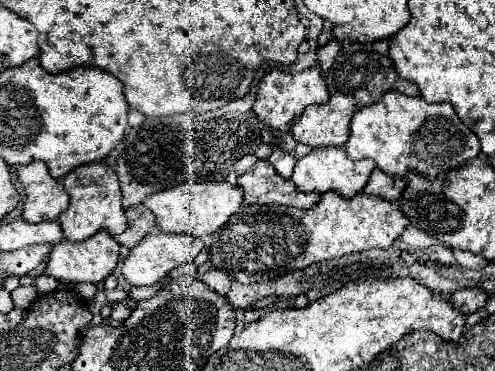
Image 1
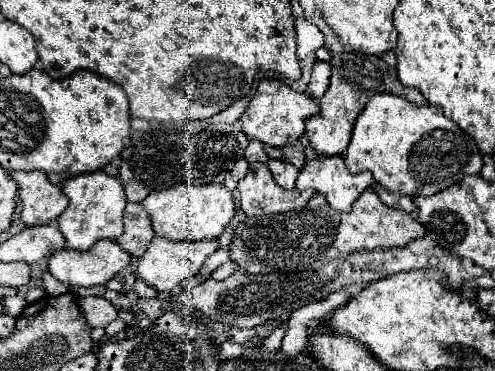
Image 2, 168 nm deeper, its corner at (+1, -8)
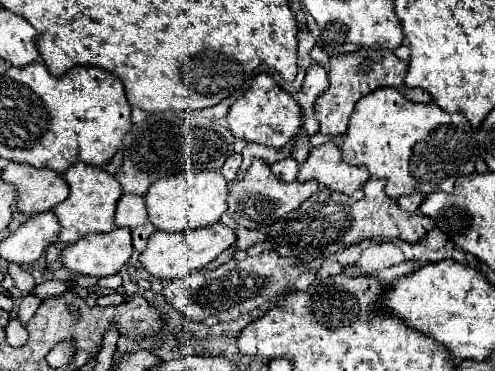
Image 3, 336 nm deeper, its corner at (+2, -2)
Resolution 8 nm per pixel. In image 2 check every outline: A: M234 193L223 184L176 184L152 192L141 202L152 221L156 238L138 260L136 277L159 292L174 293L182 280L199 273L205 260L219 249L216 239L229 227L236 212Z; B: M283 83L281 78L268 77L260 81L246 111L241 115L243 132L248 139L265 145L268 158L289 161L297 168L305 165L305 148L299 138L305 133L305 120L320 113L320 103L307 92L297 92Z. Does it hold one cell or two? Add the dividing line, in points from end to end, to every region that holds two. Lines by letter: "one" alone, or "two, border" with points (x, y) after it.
A: two, border (156, 236), (173, 240), (215, 240)
B: two, border (297, 140), (294, 144), (287, 146), (265, 145)

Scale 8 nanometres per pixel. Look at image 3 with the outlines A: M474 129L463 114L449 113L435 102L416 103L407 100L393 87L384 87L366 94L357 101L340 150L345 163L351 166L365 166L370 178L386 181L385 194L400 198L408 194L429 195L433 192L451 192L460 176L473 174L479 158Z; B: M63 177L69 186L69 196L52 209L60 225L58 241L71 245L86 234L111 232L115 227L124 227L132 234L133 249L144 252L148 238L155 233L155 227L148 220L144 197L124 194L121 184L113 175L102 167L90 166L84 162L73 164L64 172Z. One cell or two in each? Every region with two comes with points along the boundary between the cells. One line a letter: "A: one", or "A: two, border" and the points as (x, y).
A: one
B: two, border (123, 192), (115, 204), (113, 223), (116, 226)

